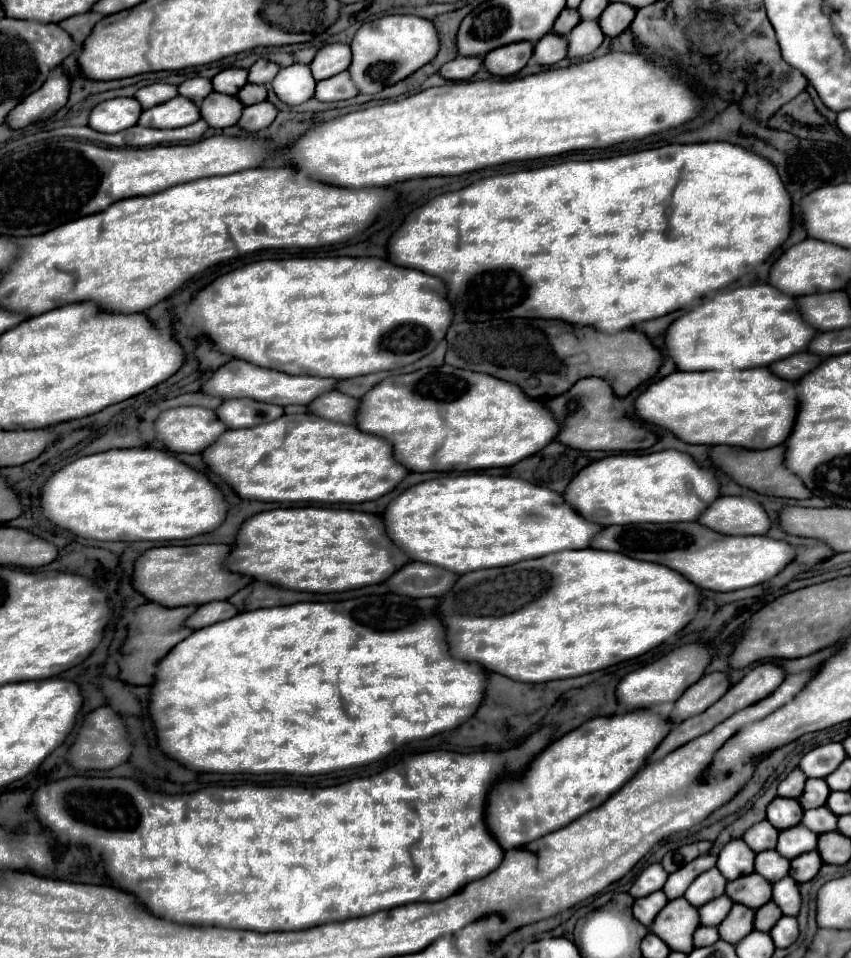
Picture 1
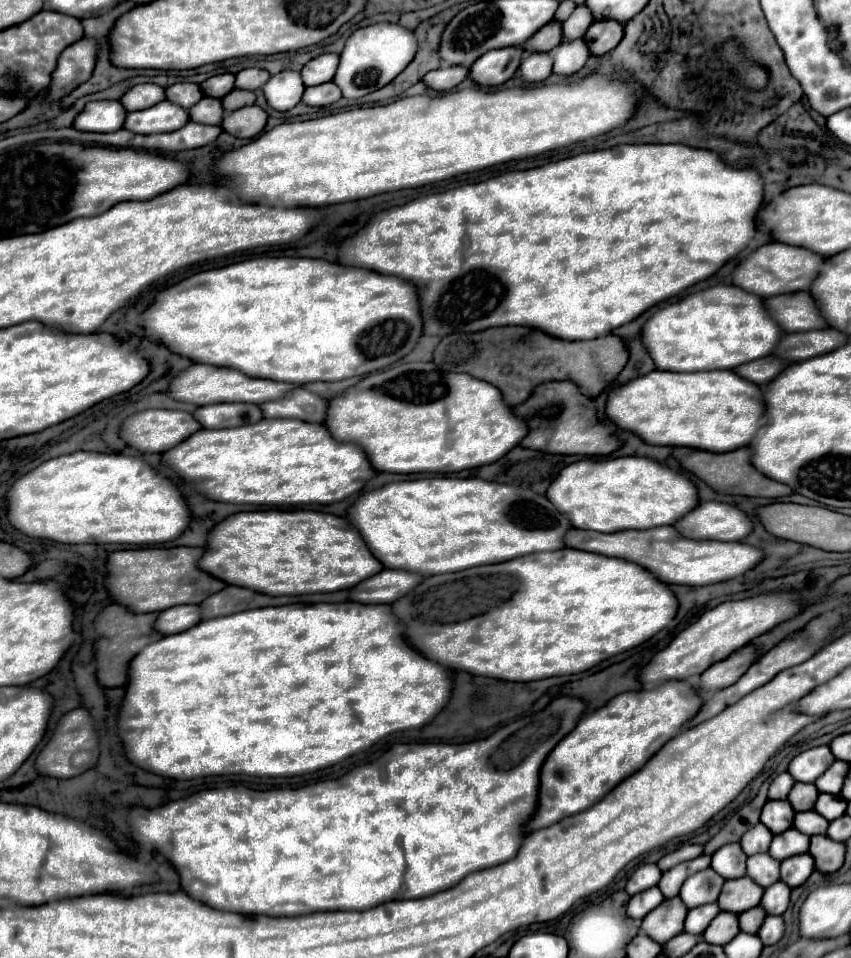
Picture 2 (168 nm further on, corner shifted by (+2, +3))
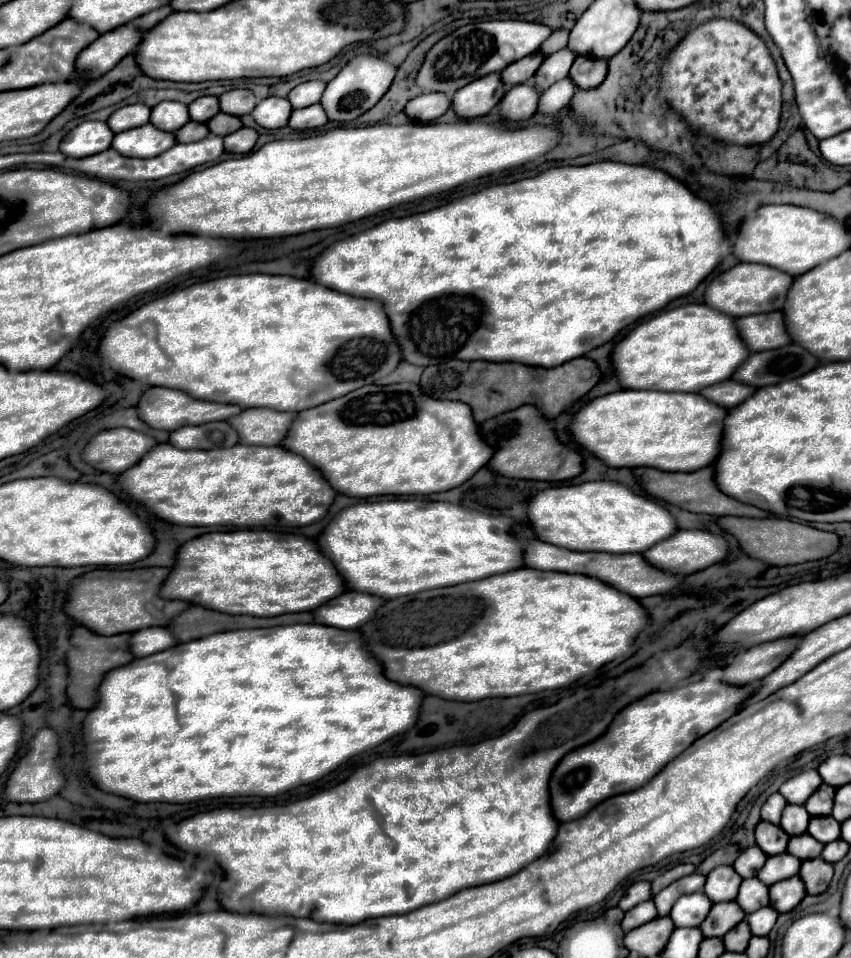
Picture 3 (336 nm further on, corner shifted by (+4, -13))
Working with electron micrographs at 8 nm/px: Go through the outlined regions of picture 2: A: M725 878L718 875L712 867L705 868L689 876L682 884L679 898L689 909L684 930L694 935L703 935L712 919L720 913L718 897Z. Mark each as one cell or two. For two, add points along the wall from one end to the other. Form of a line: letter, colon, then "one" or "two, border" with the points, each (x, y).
A: two, border (716, 901), (703, 903), (689, 909)

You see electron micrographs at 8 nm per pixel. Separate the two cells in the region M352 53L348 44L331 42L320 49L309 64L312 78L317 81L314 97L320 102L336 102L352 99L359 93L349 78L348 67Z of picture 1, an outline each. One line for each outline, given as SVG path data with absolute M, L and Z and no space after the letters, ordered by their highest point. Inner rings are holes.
M332 41L326 47L320 45L318 53L309 64L309 71L312 72L314 80L323 81L340 74L341 71L347 71L351 59L352 53L348 44Z
M347 70L341 71L340 74L334 75L332 78L317 82L314 97L320 102L336 102L352 99L358 94L356 85L349 78Z

